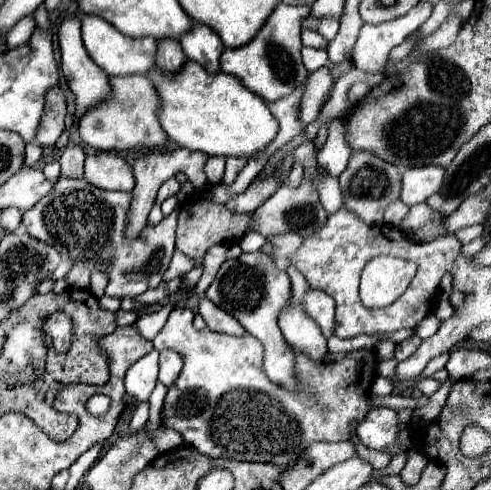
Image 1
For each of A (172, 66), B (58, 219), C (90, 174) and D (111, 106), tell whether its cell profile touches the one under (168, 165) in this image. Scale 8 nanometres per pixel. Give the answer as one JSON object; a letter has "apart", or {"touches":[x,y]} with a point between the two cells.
{"A":"apart","B":{"touches":[128,220]},"C":{"touches":[134,179]},"D":{"touches":[150,149]}}

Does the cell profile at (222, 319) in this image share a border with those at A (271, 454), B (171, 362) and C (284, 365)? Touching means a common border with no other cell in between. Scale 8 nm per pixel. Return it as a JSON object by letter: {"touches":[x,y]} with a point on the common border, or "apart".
{"A":{"touches":[225,332]},"B":"apart","C":{"touches":[226,312]}}

